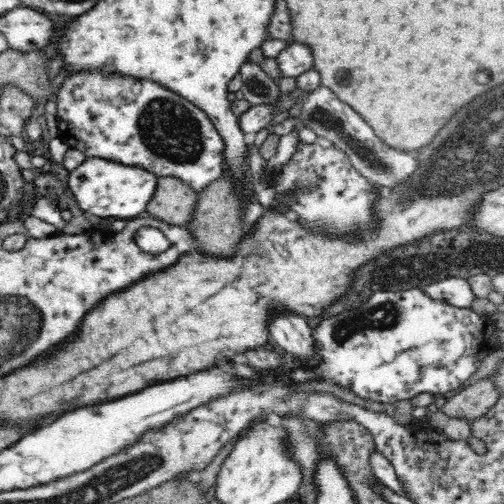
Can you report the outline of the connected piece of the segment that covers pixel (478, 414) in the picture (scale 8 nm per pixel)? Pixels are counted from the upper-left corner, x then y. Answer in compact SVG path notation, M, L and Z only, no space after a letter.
M493 377L488 379L482 379L476 381L469 387L465 389L458 390L455 393L445 397L441 401L441 403L436 406L436 409L442 410L442 412L448 418L463 418L468 422L472 423L474 420L478 420L478 418L482 418L492 406L496 404L496 401L499 399L499 394L493 385Z

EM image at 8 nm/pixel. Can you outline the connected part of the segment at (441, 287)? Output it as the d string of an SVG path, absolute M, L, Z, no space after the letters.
M450 277L434 284L426 284L422 292L436 302L457 307L468 307L475 299L467 279Z

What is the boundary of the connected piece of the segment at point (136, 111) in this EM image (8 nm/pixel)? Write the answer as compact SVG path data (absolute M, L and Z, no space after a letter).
M100 70L76 71L56 90L58 137L86 158L102 158L135 166L151 172L156 178L178 178L201 193L223 174L224 141L208 116L193 103L185 100L166 86L142 80L130 74L110 74Z

